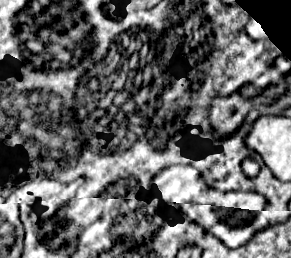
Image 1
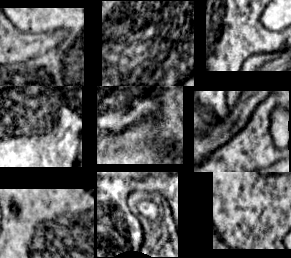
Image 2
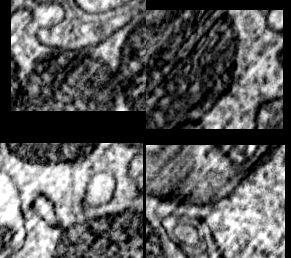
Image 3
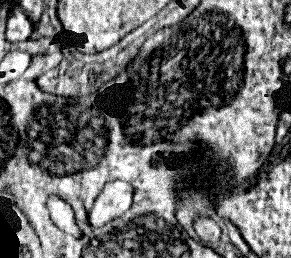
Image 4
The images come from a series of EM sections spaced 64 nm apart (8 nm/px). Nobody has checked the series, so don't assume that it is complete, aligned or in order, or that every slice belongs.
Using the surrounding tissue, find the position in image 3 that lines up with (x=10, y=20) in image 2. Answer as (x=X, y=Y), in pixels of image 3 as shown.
(x=68, y=0)

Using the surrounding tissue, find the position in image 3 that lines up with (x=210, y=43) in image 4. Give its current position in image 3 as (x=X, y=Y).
(x=199, y=37)

